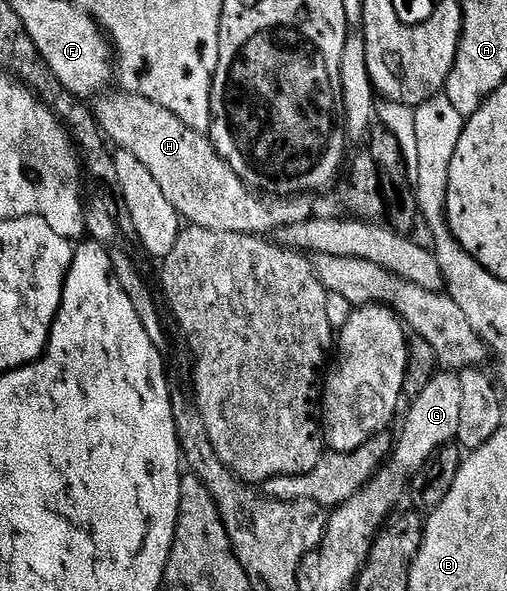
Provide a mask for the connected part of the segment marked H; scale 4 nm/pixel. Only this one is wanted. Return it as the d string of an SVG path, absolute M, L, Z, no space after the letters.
M122 89L116 92L94 100L95 119L118 150L133 153L153 173L180 220L201 229L263 237L285 225L297 225L297 221L312 218L310 198L291 197L284 201L279 197L264 197L229 169L204 132L189 129L185 121L173 117L161 105L153 105L153 101L145 101L145 97L128 95Z

